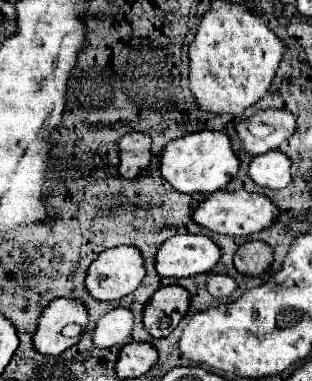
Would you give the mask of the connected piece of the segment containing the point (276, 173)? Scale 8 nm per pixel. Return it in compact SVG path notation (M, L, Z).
M272 150L262 156L256 156L250 164L248 174L258 186L272 188L272 190L282 190L292 184L292 166L290 158L286 154Z

